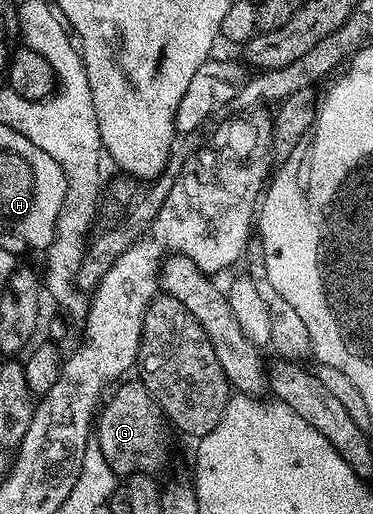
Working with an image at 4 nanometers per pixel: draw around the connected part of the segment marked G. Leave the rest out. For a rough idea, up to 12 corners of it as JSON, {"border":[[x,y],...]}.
{"border":[[124,380],[93,433],[113,472],[155,475],[165,414]]}

